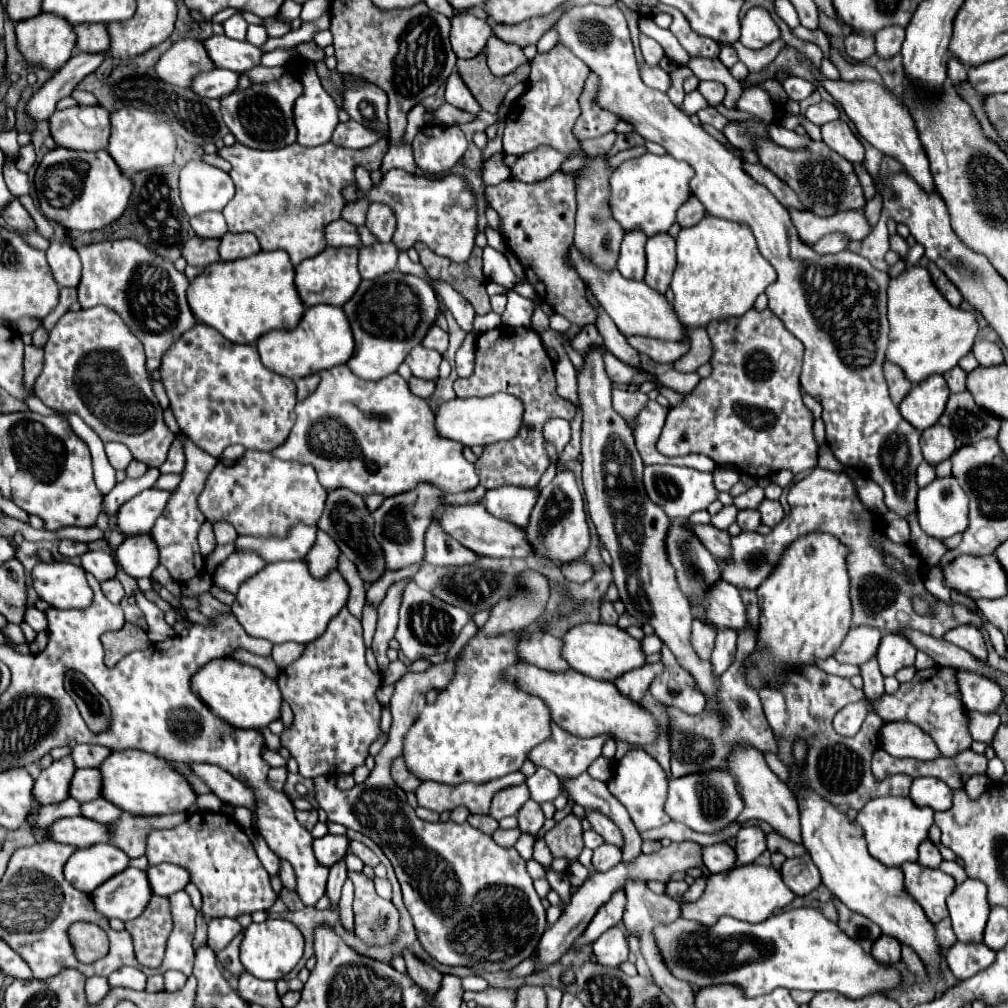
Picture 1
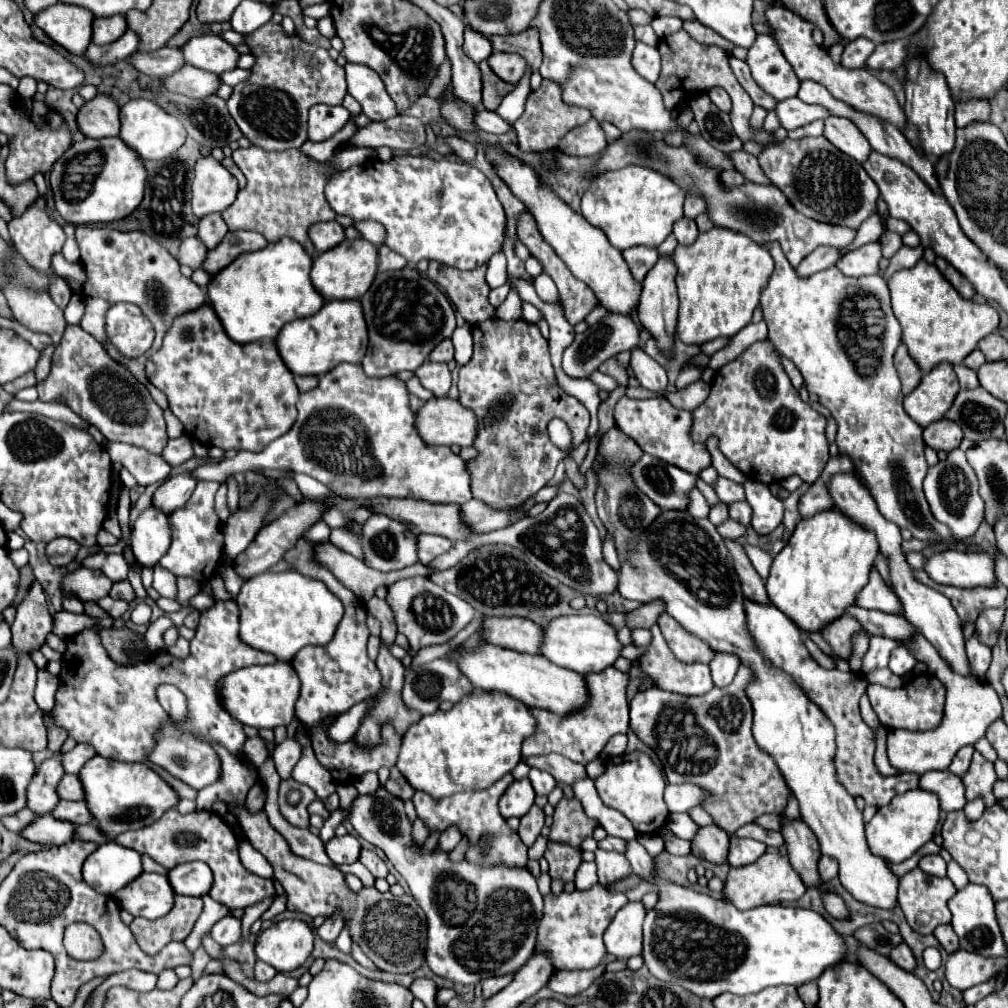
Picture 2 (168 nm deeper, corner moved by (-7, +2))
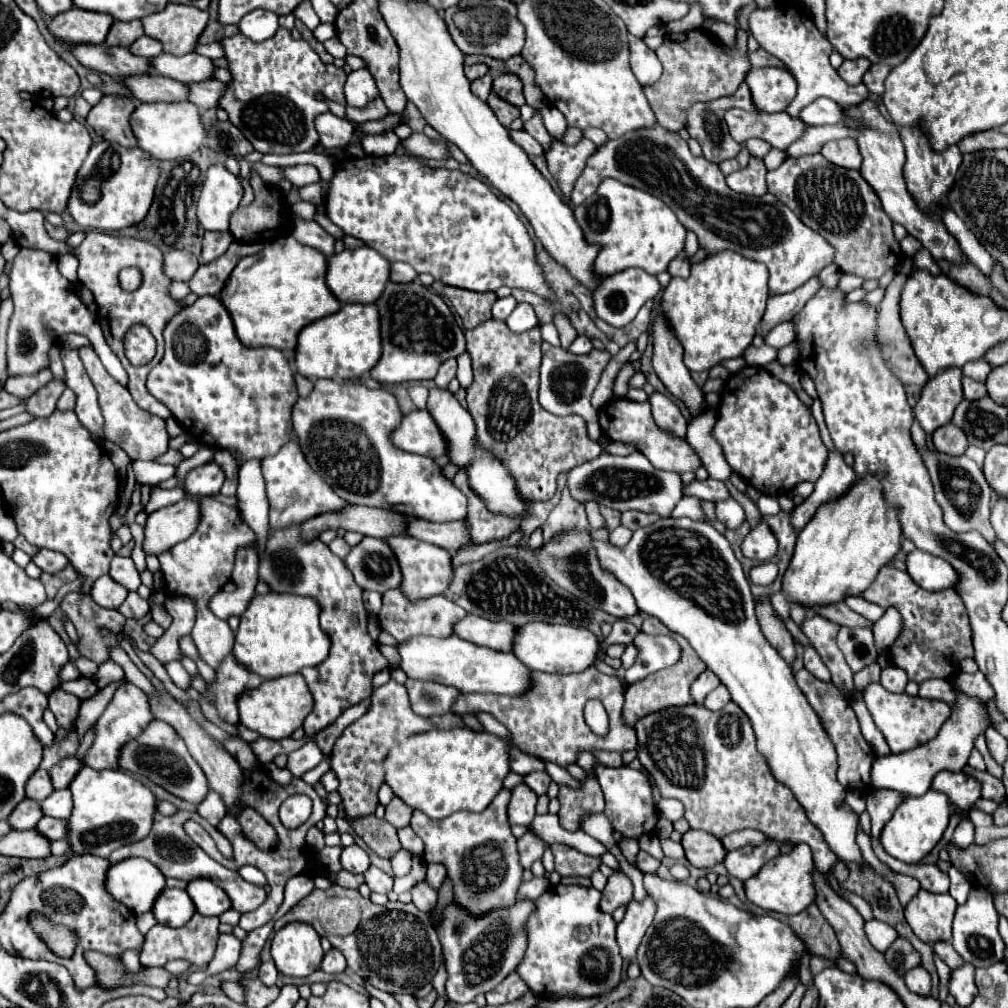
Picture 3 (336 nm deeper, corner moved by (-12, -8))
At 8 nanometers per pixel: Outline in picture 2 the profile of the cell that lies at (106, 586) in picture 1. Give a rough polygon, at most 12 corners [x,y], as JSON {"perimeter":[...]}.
{"perimeter":[[113,583],[109,593],[113,599],[135,601],[131,583]]}

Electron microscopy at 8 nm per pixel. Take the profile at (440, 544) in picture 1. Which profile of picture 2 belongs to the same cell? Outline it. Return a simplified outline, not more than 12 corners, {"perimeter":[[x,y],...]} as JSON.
{"perimeter":[[439,535],[417,537],[419,563],[429,565],[451,543]]}

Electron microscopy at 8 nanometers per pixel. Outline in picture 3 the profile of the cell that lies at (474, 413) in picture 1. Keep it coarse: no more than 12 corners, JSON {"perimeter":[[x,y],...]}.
{"perimeter":[[428,411],[404,415],[396,447],[432,459],[448,439]]}

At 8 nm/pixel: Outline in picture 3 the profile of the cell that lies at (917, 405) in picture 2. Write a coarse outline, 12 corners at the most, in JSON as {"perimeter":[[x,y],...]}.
{"perimeter":[[950,367],[924,385],[914,417],[926,433],[952,419],[964,399],[962,371]]}

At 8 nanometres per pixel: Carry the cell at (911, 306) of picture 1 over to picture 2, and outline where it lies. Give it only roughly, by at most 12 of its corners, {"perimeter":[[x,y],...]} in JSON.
{"perimeter":[[921,259],[889,279],[923,371],[959,365],[999,327]]}

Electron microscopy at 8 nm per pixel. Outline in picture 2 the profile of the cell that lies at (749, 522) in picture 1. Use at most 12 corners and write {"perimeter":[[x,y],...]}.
{"perimeter":[[745,501],[729,503],[729,517],[741,525],[751,523],[751,507]]}

